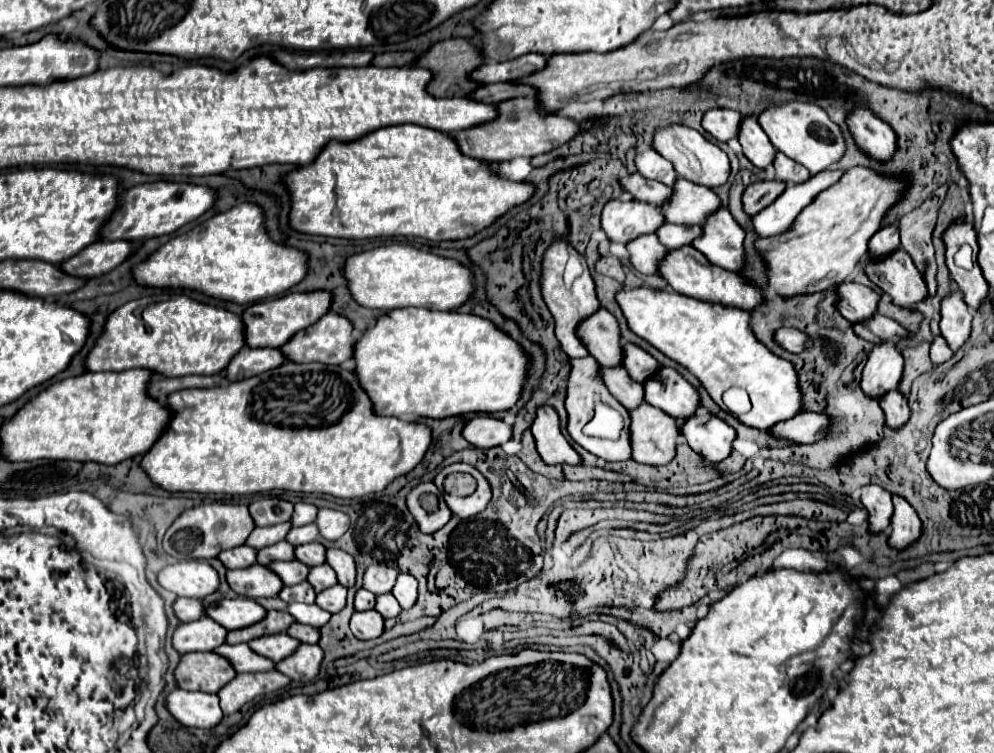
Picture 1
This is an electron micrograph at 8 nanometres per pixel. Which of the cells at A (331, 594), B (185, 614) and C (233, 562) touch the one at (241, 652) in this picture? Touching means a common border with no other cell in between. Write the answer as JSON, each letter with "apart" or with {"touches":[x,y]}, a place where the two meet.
{"A":"apart","B":"apart","C":"apart"}

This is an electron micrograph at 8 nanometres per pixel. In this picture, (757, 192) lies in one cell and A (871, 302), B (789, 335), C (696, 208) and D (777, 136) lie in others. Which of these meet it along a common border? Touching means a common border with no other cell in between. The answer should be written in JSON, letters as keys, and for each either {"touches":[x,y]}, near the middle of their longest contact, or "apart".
{"A":"apart","B":"apart","C":"apart","D":"apart"}

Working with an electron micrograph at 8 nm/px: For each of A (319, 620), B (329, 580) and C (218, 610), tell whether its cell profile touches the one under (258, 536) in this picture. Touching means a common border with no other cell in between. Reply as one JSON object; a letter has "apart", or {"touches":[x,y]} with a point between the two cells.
{"A":"apart","B":"apart","C":"apart"}

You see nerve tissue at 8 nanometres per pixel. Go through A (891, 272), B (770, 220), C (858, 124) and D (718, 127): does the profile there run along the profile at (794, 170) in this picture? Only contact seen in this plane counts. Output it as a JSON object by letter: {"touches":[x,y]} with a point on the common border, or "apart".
{"A":"apart","B":{"touches":[801,182]},"C":"apart","D":"apart"}

